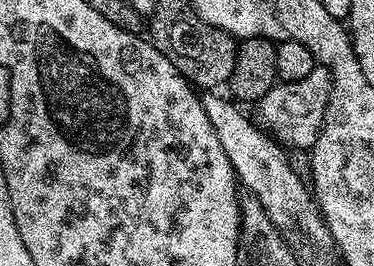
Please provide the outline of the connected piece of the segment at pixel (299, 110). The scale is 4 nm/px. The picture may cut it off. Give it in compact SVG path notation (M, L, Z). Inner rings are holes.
M316 65L315 70L309 72L309 76L305 76L305 80L279 82L269 92L265 92L263 99L257 103L260 118L258 121L274 131L284 143L292 142L297 149L303 152L310 151L313 143L319 138L319 133L323 131L330 95L331 74L326 66Z

